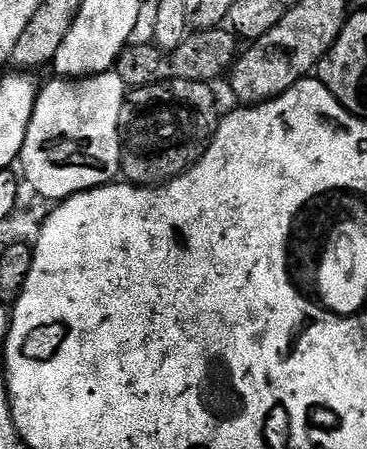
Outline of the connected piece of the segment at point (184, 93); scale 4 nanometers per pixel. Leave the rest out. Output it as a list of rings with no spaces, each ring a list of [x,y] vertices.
[[[175,79],[153,82],[128,92],[119,120],[119,138],[123,144],[121,173],[130,184],[166,185],[203,158],[221,120],[211,88],[208,82]]]

